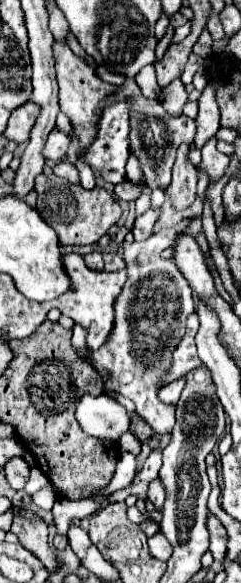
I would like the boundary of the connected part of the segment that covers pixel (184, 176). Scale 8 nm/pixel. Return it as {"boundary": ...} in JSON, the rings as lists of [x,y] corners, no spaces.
{"boundary":[[[187,145],[177,147],[177,161],[175,161],[175,167],[173,167],[173,181],[167,189],[169,195],[171,195],[173,207],[177,211],[187,209],[197,197],[197,169],[189,161],[187,153],[189,153]]]}

